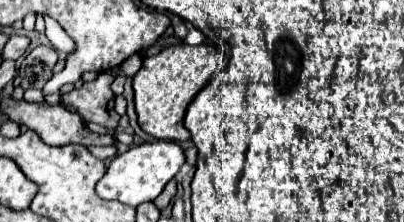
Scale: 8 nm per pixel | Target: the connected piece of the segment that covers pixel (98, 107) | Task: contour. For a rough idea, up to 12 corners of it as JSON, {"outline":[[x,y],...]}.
{"outline":[[112,73],[62,95],[86,121],[116,129]]}

